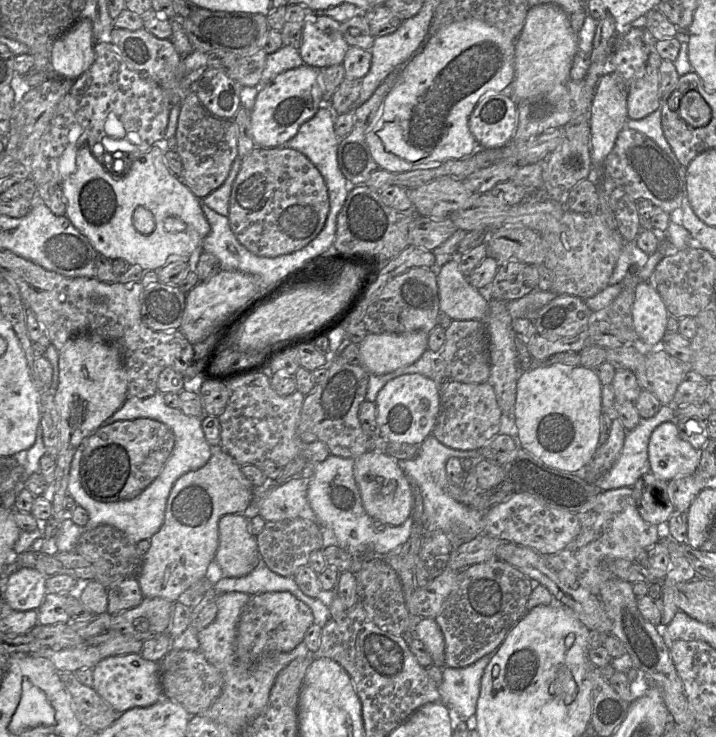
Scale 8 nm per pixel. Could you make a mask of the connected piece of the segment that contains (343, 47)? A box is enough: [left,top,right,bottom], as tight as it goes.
[299,15,349,69]

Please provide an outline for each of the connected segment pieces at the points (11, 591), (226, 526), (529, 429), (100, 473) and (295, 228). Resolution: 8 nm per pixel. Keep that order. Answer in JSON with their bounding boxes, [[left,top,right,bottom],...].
[[3,567,47,610],[214,514,260,577],[514,363,601,473],[80,419,175,502],[228,145,328,257]]

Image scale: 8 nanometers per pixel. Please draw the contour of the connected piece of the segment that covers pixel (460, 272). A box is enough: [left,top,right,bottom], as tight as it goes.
[437,243,488,321]

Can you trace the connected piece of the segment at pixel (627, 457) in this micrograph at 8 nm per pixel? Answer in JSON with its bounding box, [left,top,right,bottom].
[594,405,674,490]

